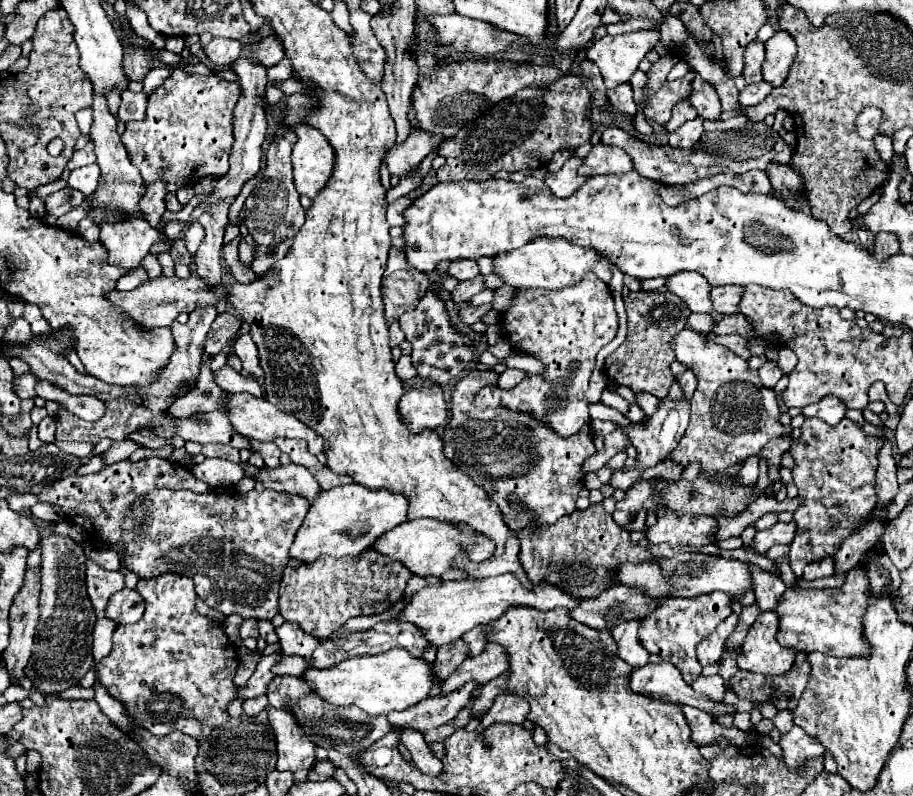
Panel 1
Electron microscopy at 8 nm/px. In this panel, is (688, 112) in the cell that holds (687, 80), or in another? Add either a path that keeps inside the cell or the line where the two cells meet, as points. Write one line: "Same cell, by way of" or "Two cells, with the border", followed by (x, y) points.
Two cells, with the border (661, 127), (662, 125), (667, 124), (667, 122), (671, 119), (672, 109), (679, 102), (690, 99)

